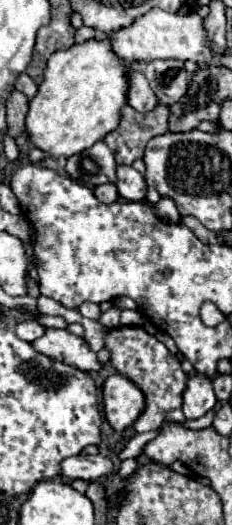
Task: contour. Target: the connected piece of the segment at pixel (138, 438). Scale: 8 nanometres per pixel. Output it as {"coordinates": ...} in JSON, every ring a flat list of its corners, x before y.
{"coordinates":[[159,428,159,430,137,434,135,437,128,440,118,454,119,459,123,461,128,458,136,458,142,452,145,444,155,438,160,431,161,428]]}

